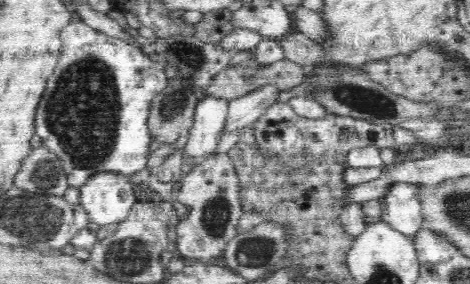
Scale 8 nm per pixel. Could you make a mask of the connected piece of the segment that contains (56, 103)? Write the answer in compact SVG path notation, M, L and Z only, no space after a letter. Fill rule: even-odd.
M73 17L61 30L60 39L63 48L59 64L49 78L47 90L37 108L35 134L43 141L42 145L62 161L69 186L81 188L99 172L115 172L132 181L137 180L137 174L147 168L147 152L152 142L148 126L151 104L168 84L163 64L145 56L135 45L91 28L81 18Z

